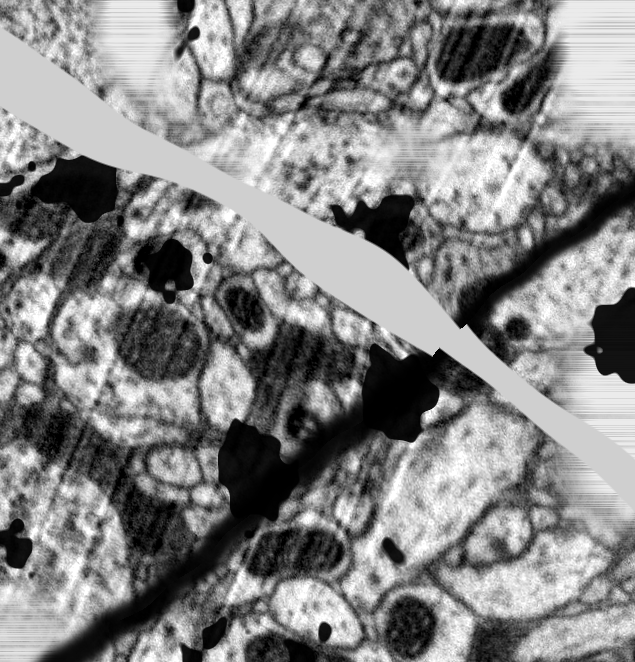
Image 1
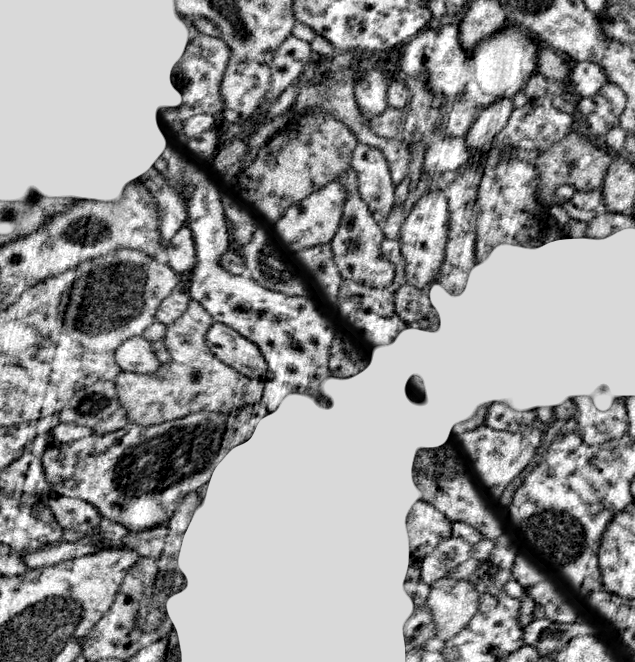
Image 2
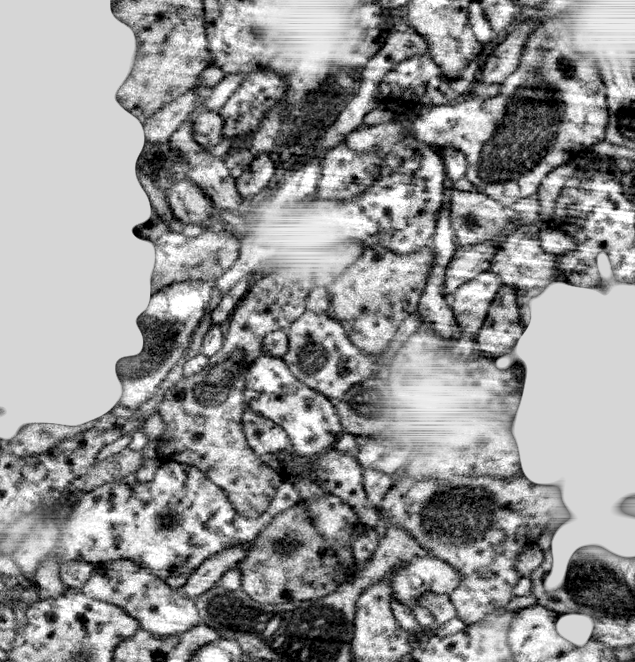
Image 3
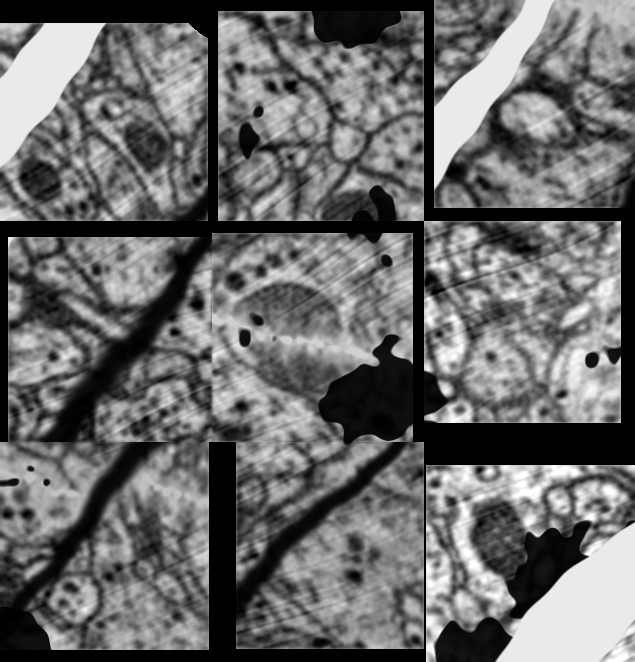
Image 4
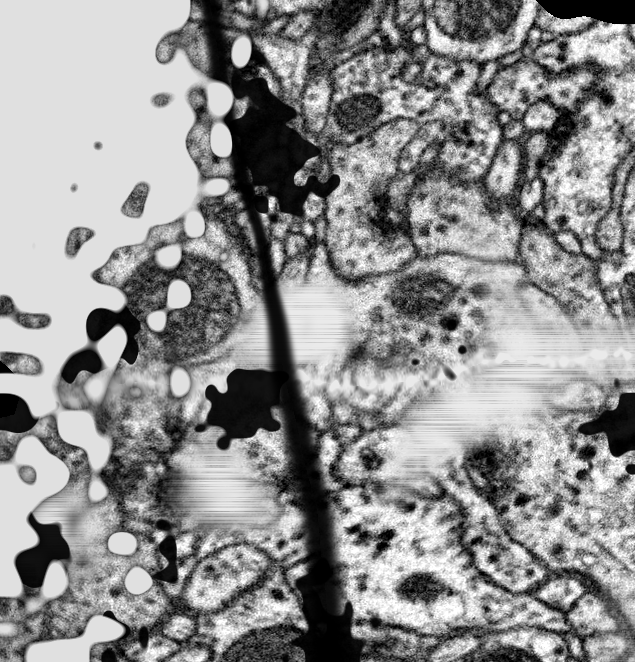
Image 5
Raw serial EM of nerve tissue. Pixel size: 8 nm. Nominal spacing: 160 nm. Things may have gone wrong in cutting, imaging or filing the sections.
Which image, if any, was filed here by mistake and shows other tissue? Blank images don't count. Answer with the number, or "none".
1

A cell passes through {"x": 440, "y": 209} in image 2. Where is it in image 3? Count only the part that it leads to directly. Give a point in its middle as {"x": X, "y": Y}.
{"x": 471, "y": 303}

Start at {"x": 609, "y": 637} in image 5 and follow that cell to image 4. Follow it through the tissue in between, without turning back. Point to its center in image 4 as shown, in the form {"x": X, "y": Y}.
{"x": 22, "y": 399}

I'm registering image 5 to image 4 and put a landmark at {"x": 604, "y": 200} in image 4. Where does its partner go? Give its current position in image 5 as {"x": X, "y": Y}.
{"x": 500, "y": 455}

